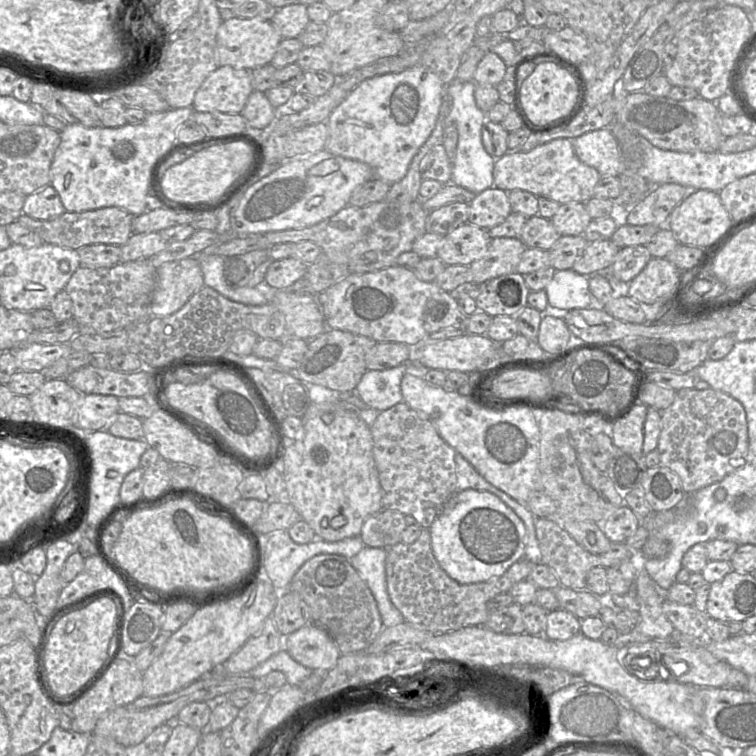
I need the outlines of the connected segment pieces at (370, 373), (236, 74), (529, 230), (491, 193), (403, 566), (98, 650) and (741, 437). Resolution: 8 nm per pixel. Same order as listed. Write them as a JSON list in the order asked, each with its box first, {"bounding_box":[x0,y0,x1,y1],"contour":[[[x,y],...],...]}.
[{"bounding_box":[356,364,406,412],"contour":[[[406,364],[386,370],[367,370],[356,387],[360,399],[373,409],[381,412],[404,401],[401,381]]]},{"bounding_box":[194,66,253,114],"contour":[[[219,66],[195,93],[194,112],[240,114],[253,92],[251,71],[232,66]]]},{"bounding_box":[520,215,560,251],"contour":[[[535,215],[527,218],[520,239],[527,248],[548,251],[560,237],[550,219]]]},{"bounding_box":[468,186,511,230],"contour":[[[492,186],[470,201],[468,222],[488,230],[503,222],[511,212],[508,192]]]},{"bounding_box":[384,528,534,634],"contour":[[[422,528],[419,538],[411,544],[399,542],[384,549],[387,550],[385,571],[391,602],[401,612],[405,622],[433,634],[484,626],[490,613],[488,601],[500,593],[508,592],[515,583],[528,579],[534,567],[533,563],[523,558],[500,577],[485,582],[459,584],[447,575],[435,559],[429,528]]]},{"bounding_box":[43,597,115,696],"contour":[[[103,597],[55,623],[43,651],[45,675],[53,693],[65,696],[76,691],[99,669],[109,653],[115,617],[114,602]]]},{"bounding_box":[657,388,748,495],"contour":[[[708,388],[680,389],[673,403],[661,412],[657,450],[660,465],[676,473],[689,495],[735,471],[745,463],[748,451],[746,412],[730,395]]]}]

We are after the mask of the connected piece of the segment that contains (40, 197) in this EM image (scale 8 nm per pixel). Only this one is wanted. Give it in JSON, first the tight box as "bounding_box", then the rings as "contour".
{"bounding_box":[22,185,65,220],"contour":[[[47,185],[25,197],[22,213],[38,220],[53,220],[65,212],[56,189]]]}

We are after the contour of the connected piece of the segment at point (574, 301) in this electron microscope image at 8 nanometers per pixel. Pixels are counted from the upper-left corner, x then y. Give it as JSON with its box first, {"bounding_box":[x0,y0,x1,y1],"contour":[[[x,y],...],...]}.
{"bounding_box":[547,269,594,310],"contour":[[[573,269],[556,270],[547,284],[549,310],[585,309],[594,304],[589,290],[589,276]]]}

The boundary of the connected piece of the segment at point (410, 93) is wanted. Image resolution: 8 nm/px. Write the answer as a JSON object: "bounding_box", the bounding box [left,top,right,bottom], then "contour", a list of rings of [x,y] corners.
{"bounding_box":[324,64,446,185],"contour":[[[419,64],[398,73],[366,79],[347,95],[326,120],[328,138],[324,150],[368,164],[374,171],[374,177],[392,185],[404,178],[413,157],[431,135],[445,96],[446,85],[440,77]]]}

